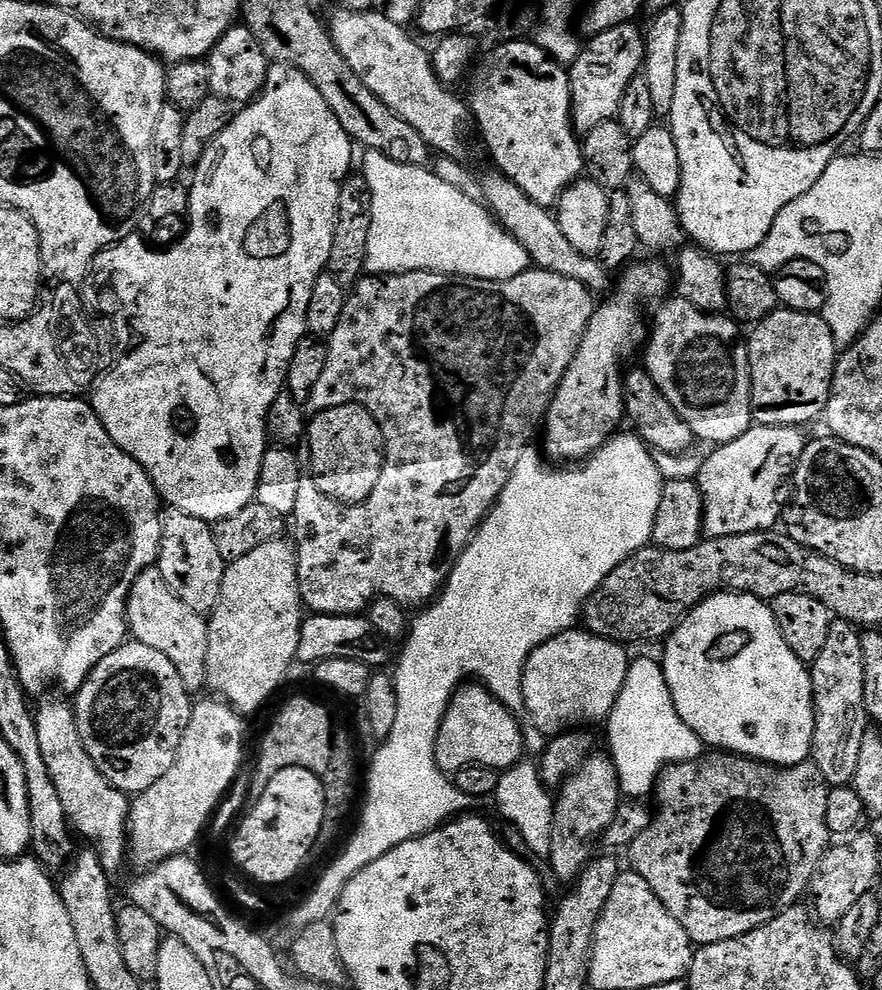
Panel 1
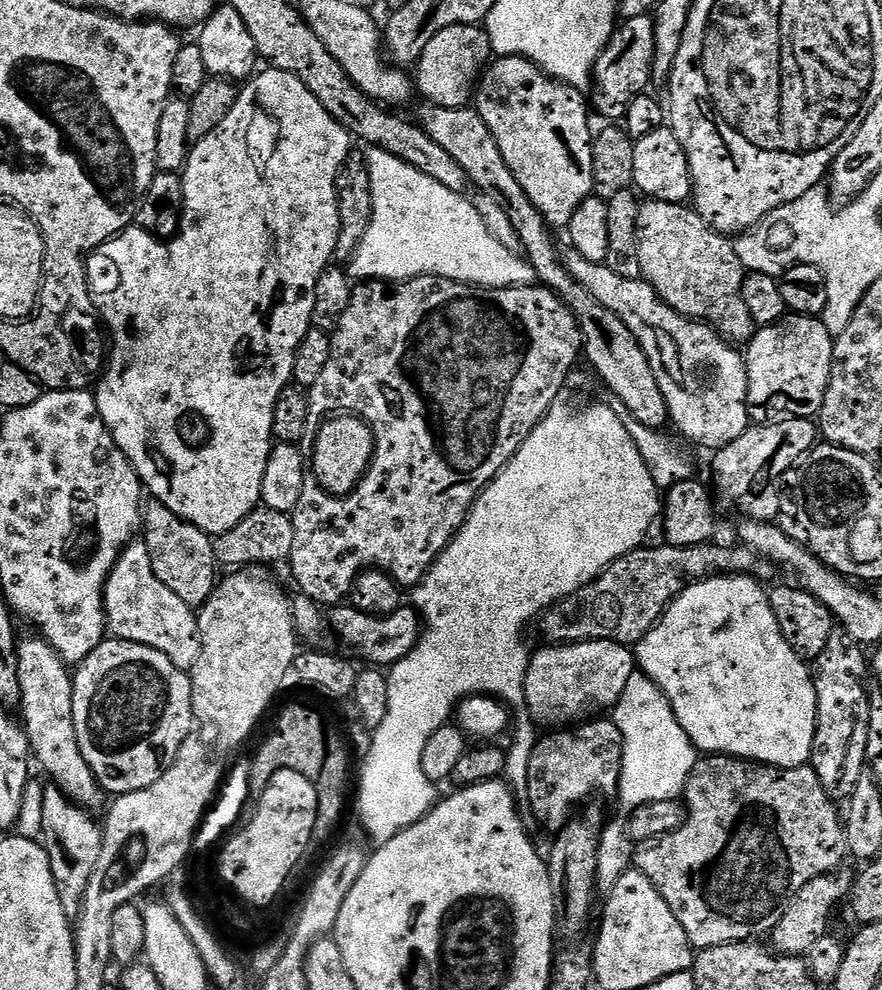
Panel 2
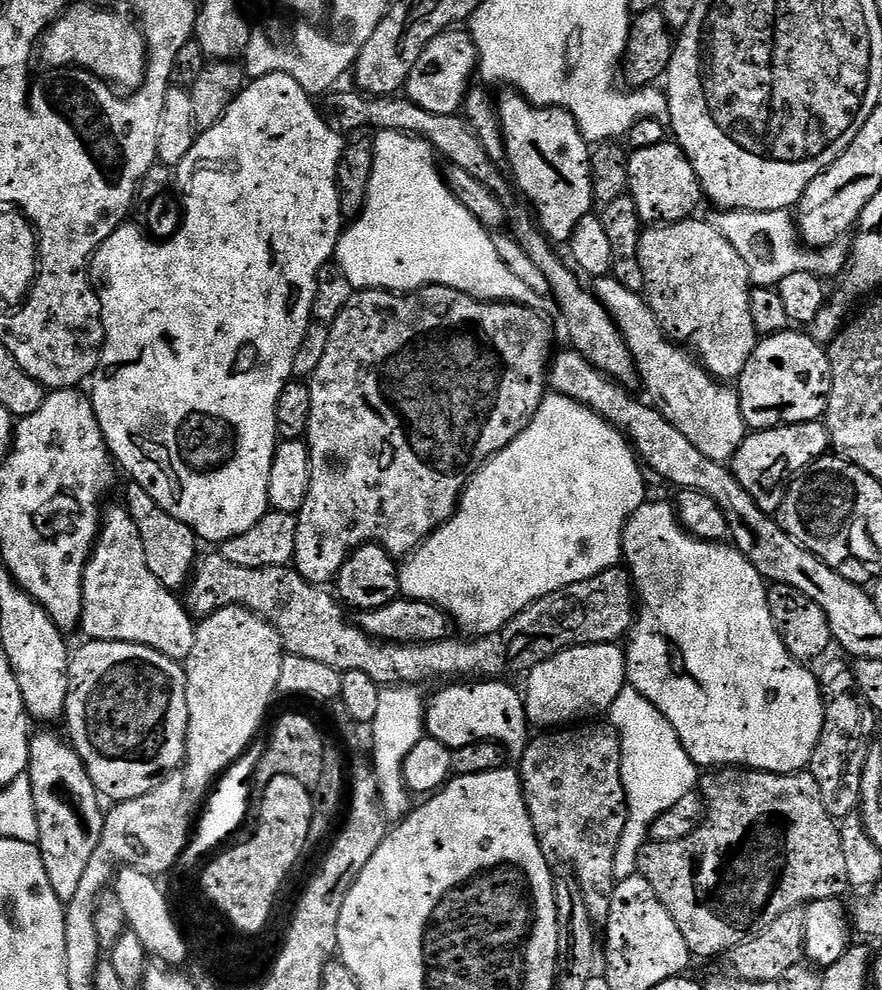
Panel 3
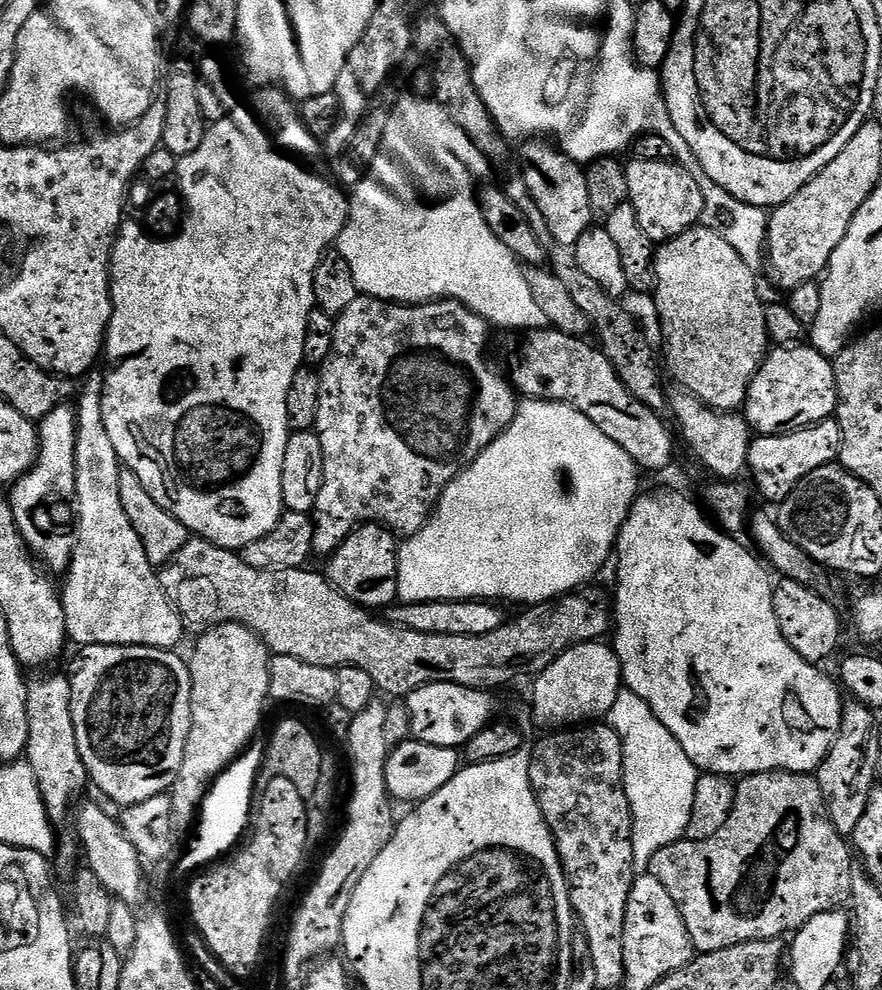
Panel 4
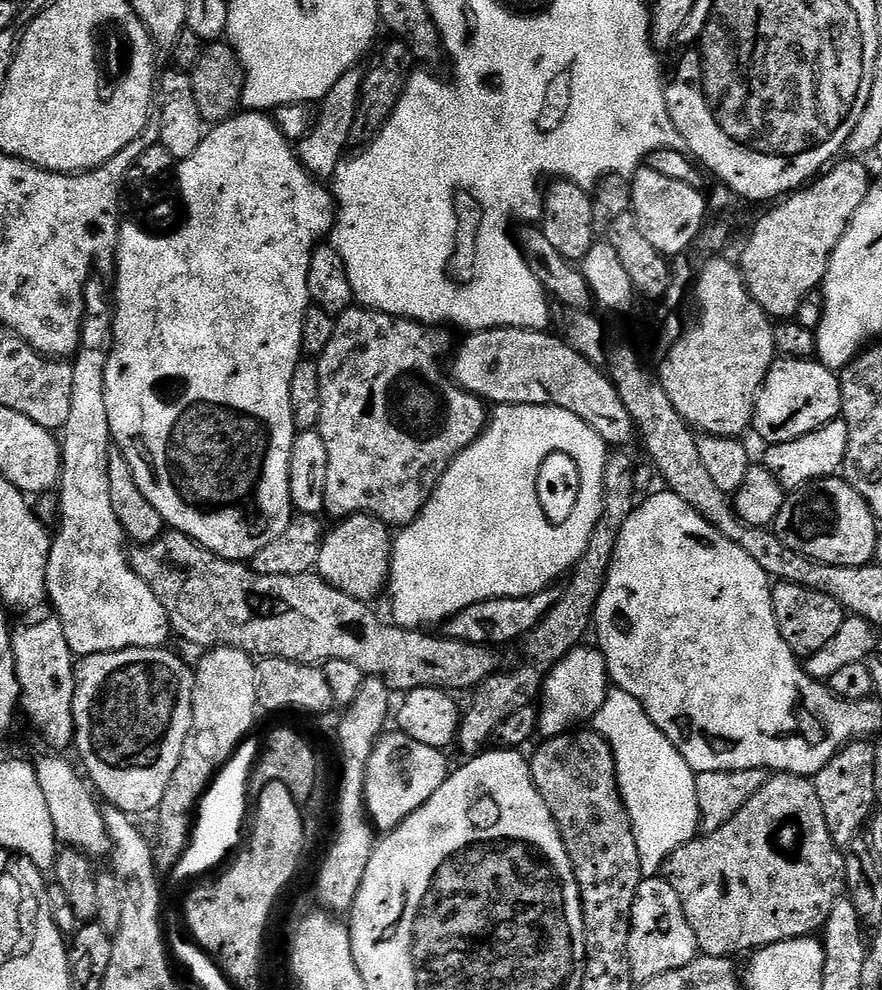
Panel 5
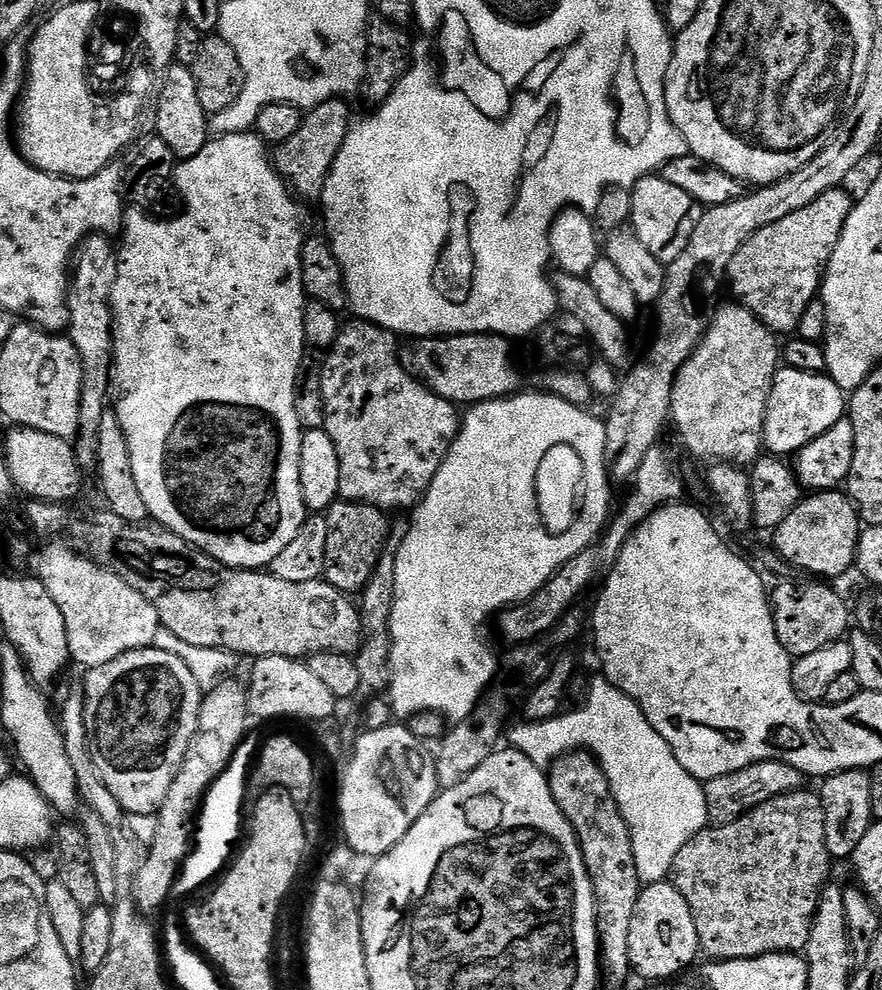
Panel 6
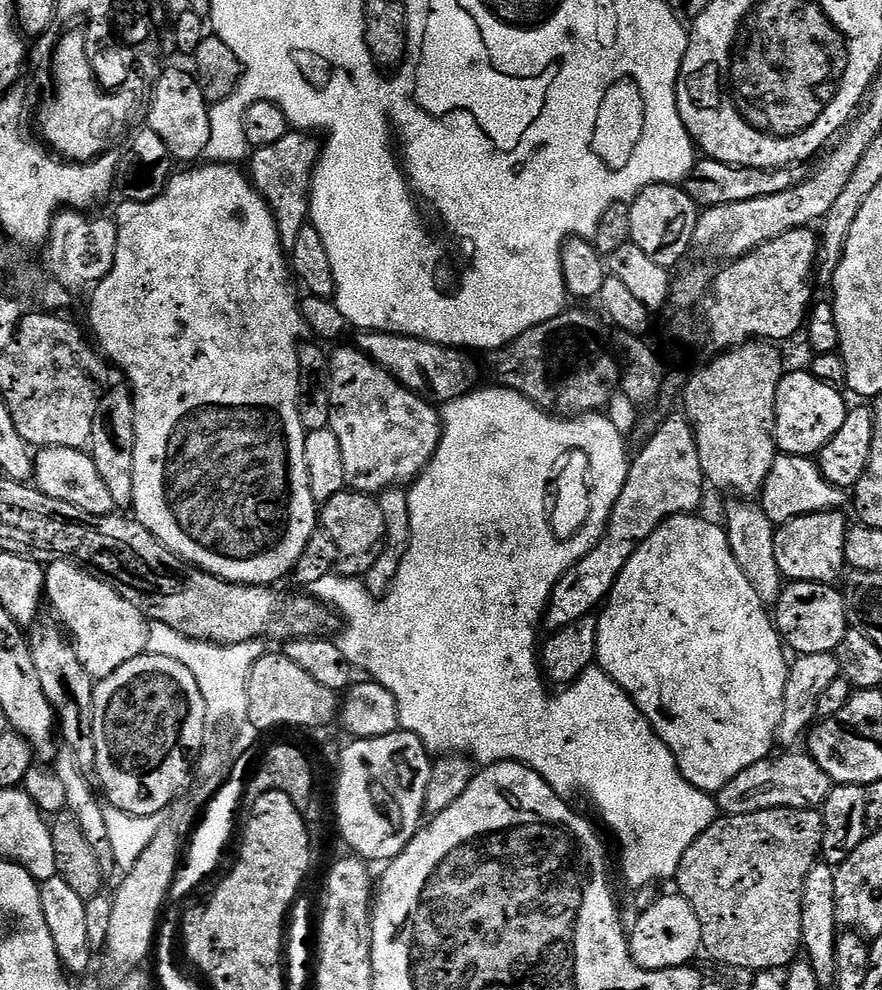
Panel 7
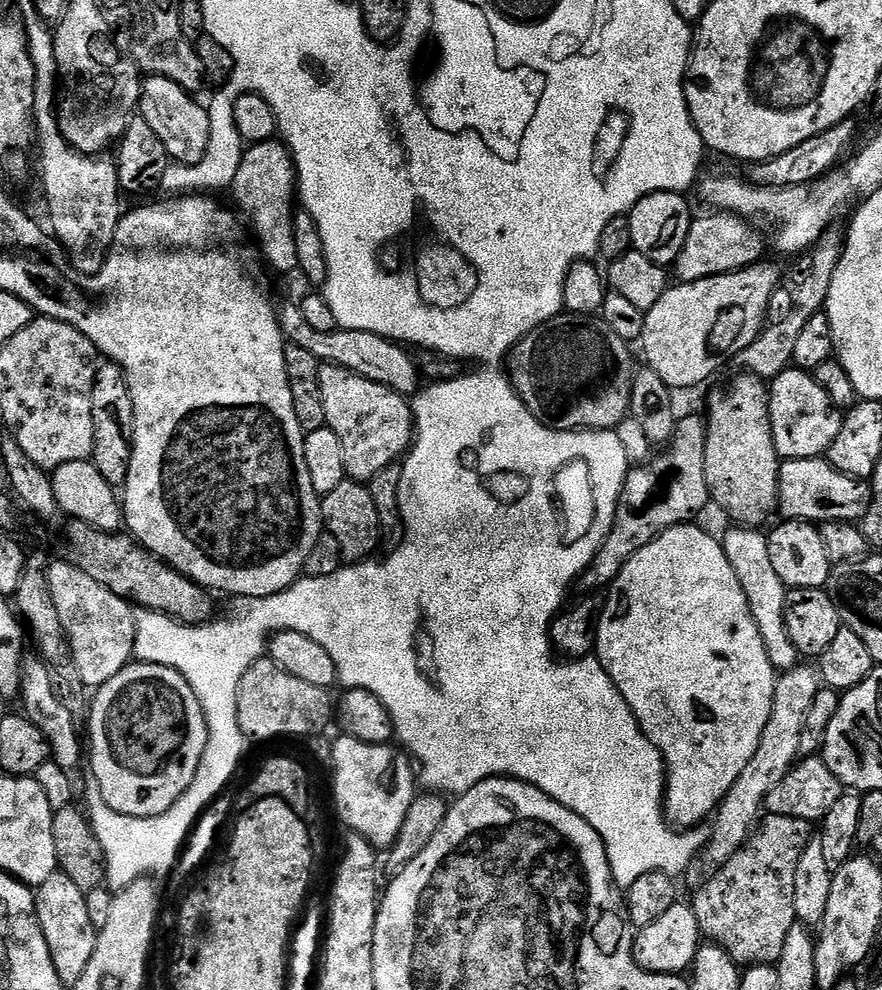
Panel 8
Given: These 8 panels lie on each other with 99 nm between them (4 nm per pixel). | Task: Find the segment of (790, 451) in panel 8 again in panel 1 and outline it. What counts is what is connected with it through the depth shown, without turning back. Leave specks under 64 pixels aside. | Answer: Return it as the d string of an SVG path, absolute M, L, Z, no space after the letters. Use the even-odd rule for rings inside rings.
M780 306L751 332L747 341L752 371L753 421L760 426L805 426L815 416L823 417L838 359L834 334L823 315Z

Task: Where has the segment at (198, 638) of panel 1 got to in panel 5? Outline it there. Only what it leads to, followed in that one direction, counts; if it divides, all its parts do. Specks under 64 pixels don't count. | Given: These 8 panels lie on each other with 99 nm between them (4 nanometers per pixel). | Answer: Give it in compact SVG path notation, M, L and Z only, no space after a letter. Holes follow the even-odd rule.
M96 278L89 279L88 286L84 289L84 325L80 335L80 350L71 361L74 370L74 387L70 393L70 418L66 418L62 429L62 439L60 440L60 482L58 485L58 493L60 492L60 496L58 495L58 525L60 524L60 529L57 532L55 529L52 549L50 550L50 562L46 566L48 600L50 604L56 607L53 609L55 615L59 616L62 622L62 628L66 630L66 642L70 642L72 655L77 658L93 656L99 652L121 652L127 648L163 648L169 643L167 640L168 636L170 637L170 625L166 610L162 606L162 602L158 602L154 590L150 590L150 586L146 586L146 582L142 582L139 574L132 569L130 556L126 548L124 552L126 537L122 530L122 522L118 522L118 514L114 514L114 506L110 503L110 464L108 455L114 450L114 441L110 430L110 418L106 418L106 366L108 365L110 337L114 323L114 308L109 297L108 300L104 297L104 288L99 282L101 283Z

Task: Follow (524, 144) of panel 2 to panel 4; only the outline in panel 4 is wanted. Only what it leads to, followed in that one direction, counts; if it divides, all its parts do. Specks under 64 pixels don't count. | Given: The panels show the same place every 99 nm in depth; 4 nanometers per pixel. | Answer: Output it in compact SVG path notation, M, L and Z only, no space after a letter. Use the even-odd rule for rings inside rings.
M529 139L521 148L524 149L521 152L519 149L518 160L524 169L526 186L530 186L530 194L534 194L534 202L538 202L542 218L546 218L546 226L550 226L550 234L558 242L575 246L578 238L594 224L586 186L587 171L547 139Z

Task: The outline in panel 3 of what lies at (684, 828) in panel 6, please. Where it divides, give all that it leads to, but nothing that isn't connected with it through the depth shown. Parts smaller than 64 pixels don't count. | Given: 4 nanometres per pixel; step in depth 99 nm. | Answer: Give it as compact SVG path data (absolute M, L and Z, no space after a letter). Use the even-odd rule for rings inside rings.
M631 686L618 694L610 713L610 724L620 736L622 786L628 799L626 830L622 830L618 854L614 854L614 874L617 881L621 881L637 875L640 847L649 843L652 823L672 806L678 806L678 802L697 787L698 766L690 754L686 754L674 726Z

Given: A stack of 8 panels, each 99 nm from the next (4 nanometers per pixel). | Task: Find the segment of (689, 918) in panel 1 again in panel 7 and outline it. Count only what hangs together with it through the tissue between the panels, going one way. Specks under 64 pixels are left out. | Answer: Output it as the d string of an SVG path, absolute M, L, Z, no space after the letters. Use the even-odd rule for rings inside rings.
M775 808L774 810L762 810L754 814L742 814L741 816L721 815L701 836L682 854L680 869L676 871L674 884L677 884L679 895L684 897L686 902L698 914L698 926L702 926L701 949L712 960L717 960L720 964L725 964L728 968L745 968L748 974L758 972L771 972L773 970L787 969L793 960L801 955L801 945L804 943L802 938L802 890L806 882L806 874L821 859L822 853L822 834L824 833L824 818L817 809L803 808L794 810L793 808Z

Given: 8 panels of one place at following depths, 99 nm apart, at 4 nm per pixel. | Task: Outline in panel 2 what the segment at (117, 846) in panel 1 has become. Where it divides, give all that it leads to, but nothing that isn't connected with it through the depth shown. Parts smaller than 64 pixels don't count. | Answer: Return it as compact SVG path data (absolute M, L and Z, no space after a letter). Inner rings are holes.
M31 634L18 643L18 680L22 682L22 698L18 709L24 732L28 735L31 755L52 776L51 783L60 787L66 795L89 810L103 809L106 796L90 770L86 758L82 758L82 746L78 746L78 730L74 730L74 706L72 705L73 673L69 665L39 634Z

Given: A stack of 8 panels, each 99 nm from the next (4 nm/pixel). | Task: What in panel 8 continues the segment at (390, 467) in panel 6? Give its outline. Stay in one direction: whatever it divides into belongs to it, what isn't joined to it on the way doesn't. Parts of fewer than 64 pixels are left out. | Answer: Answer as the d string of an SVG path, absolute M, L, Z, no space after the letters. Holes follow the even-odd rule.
M340 364L320 366L320 385L322 386L322 402L326 406L324 423L342 442L342 454L346 457L345 477L349 480L367 482L378 474L378 470L386 470L386 466L397 463L412 446L414 439L414 421L412 406L405 397L392 392L378 382L370 382L370 378L362 378Z

